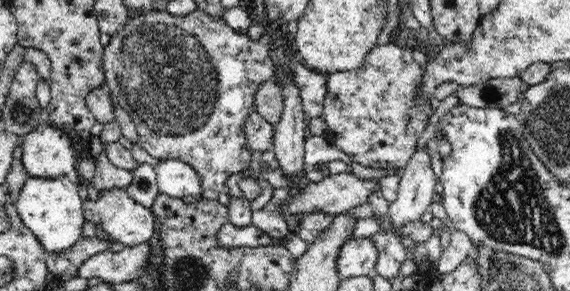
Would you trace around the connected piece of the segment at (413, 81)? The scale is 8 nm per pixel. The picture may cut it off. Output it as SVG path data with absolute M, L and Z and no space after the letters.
M394 42L375 46L359 69L339 70L326 77L327 96L321 118L329 126L325 137L332 145L349 155L351 161L375 169L397 169L406 166L413 157L421 133L426 130L431 115L430 103L414 103L424 71L413 58L412 46L400 47Z

